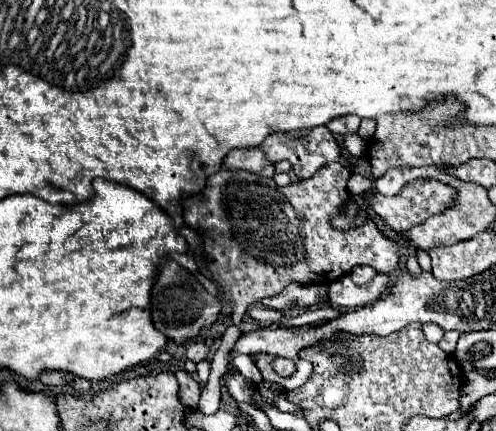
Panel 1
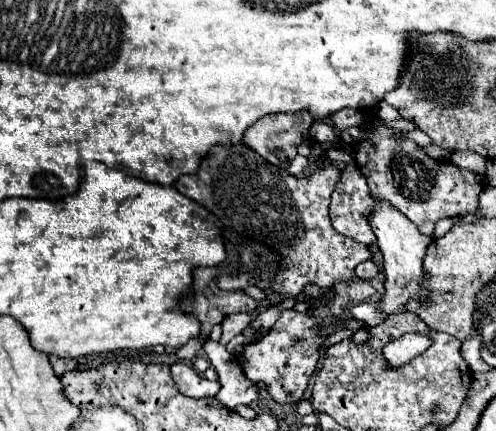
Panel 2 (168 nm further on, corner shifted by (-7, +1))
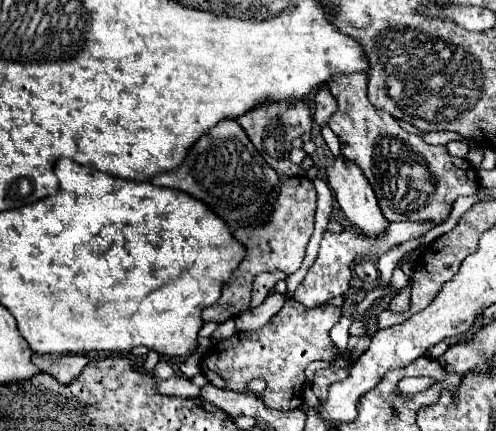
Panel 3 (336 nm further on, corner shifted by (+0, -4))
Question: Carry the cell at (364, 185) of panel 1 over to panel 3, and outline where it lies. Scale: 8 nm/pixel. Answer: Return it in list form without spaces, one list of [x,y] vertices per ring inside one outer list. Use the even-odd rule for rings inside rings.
[[[361,73],[337,75],[329,81],[329,91],[333,93],[333,97],[337,99],[337,105],[339,105],[337,113],[329,121],[329,127],[341,141],[343,157],[349,159],[351,163],[357,163],[357,167],[361,167],[363,175],[369,179],[377,199],[379,199],[381,211],[389,221],[421,221],[421,223],[439,225],[439,223],[447,221],[457,197],[469,197],[469,195],[477,193],[479,181],[477,181],[477,173],[475,173],[473,165],[467,159],[451,157],[443,145],[423,143],[421,137],[411,135],[405,129],[401,129],[399,123],[387,111],[375,109],[367,99],[365,75],[361,75]]]

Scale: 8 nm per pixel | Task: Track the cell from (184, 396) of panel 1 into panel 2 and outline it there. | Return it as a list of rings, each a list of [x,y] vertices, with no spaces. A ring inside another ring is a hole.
[[[182,362],[172,364],[170,374],[172,374],[180,394],[184,394],[188,398],[208,398],[208,396],[216,396],[216,392],[220,390],[220,382],[206,380],[194,368],[190,368]]]

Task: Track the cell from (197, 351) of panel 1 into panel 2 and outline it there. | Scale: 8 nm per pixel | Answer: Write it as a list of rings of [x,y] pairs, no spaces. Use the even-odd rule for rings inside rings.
[[[238,312],[238,314],[230,314],[224,322],[222,322],[222,338],[220,338],[220,344],[228,344],[234,336],[242,334],[244,328],[248,328],[252,322],[252,314],[244,314],[244,312]]]

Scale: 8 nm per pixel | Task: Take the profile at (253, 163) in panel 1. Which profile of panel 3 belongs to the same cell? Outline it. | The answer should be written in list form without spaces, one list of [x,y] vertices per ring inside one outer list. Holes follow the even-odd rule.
[[[281,101],[281,103],[267,103],[267,105],[259,105],[255,107],[253,111],[249,111],[245,117],[241,117],[237,121],[247,137],[255,143],[257,151],[261,153],[261,157],[279,173],[279,175],[285,175],[285,177],[297,177],[297,175],[303,175],[303,169],[295,163],[291,163],[289,159],[289,153],[293,149],[291,141],[295,137],[301,137],[301,133],[309,131],[305,127],[311,127],[311,109],[305,101]]]

